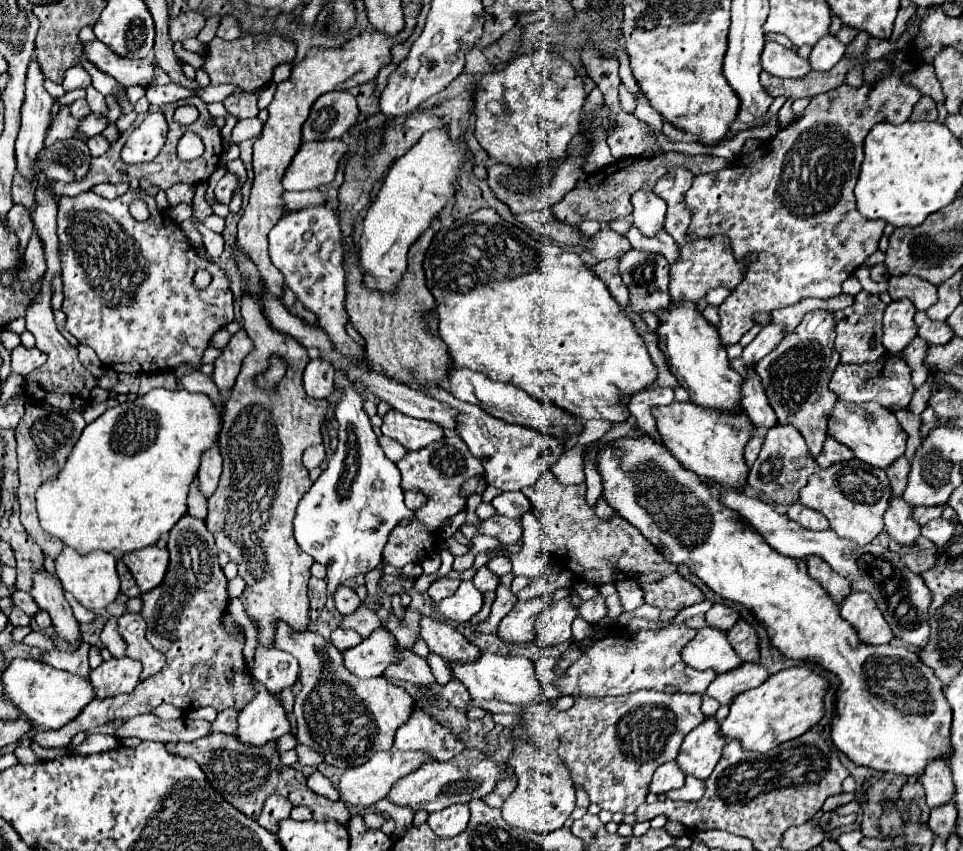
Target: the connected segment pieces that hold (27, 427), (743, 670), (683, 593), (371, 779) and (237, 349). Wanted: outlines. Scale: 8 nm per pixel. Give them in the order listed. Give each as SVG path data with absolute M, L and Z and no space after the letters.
M33 400L33 402L27 402L25 408L27 408L27 412L15 430L17 454L19 454L19 480L21 480L19 492L17 492L19 506L21 506L21 522L27 530L27 534L41 546L43 554L49 558L57 558L63 550L63 542L59 542L57 538L51 538L39 526L37 510L35 510L35 492L41 484L55 480L59 470L63 470L75 442L79 440L79 436L85 428L85 420L75 410L61 410L61 408L55 408L47 402Z
M743 664L725 674L717 674L705 694L715 698L719 704L731 704L737 694L761 686L767 676L767 670L763 670L759 664Z
M673 572L659 582L645 584L645 602L661 610L661 620L667 622L679 614L679 610L697 604L703 598L703 592L691 584L687 578L683 578L679 572Z
M387 750L387 752L379 752L373 754L369 758L367 764L361 764L357 768L349 768L339 782L339 794L341 800L353 806L361 806L361 808L369 808L373 806L377 800L383 800L387 796L387 790L391 790L391 786L403 778L405 774L409 774L411 770L417 770L423 762L427 762L427 754L423 752L399 752L399 750Z
M243 328L231 336L229 344L223 348L221 356L215 360L213 380L215 380L217 388L221 390L221 394L225 394L225 396L229 394L229 390L233 388L233 384L239 376L243 360L251 350L253 350L253 342Z

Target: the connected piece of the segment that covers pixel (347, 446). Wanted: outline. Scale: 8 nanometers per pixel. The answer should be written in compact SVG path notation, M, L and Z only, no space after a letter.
M345 390L343 398L337 402L335 418L339 422L339 444L331 458L331 472L321 472L313 482L301 498L293 520L295 540L301 550L313 556L315 562L327 566L329 594L347 578L377 568L389 534L401 520L413 514L403 502L401 472L379 448L369 416L363 412L359 392Z

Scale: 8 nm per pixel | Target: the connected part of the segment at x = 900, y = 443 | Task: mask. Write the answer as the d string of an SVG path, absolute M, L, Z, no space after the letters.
M837 402L829 418L829 434L839 442L843 442L845 446L849 446L855 458L883 470L903 456L907 442L907 432L899 426L895 414L883 410L883 406L879 406L877 402L863 402L863 404Z

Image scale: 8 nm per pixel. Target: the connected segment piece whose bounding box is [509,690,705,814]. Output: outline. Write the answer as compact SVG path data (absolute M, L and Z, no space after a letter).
M637 690L625 696L609 696L603 700L585 698L575 700L573 708L559 712L549 702L541 702L535 706L527 706L521 712L521 720L511 728L511 744L527 742L533 744L539 752L557 754L563 764L569 768L571 778L579 784L591 798L593 804L599 804L601 810L607 812L623 812L633 814L639 804L645 802L647 786L653 772L669 760L677 758L679 746L693 728L697 728L705 720L701 712L701 696L699 694L667 694L657 690Z

